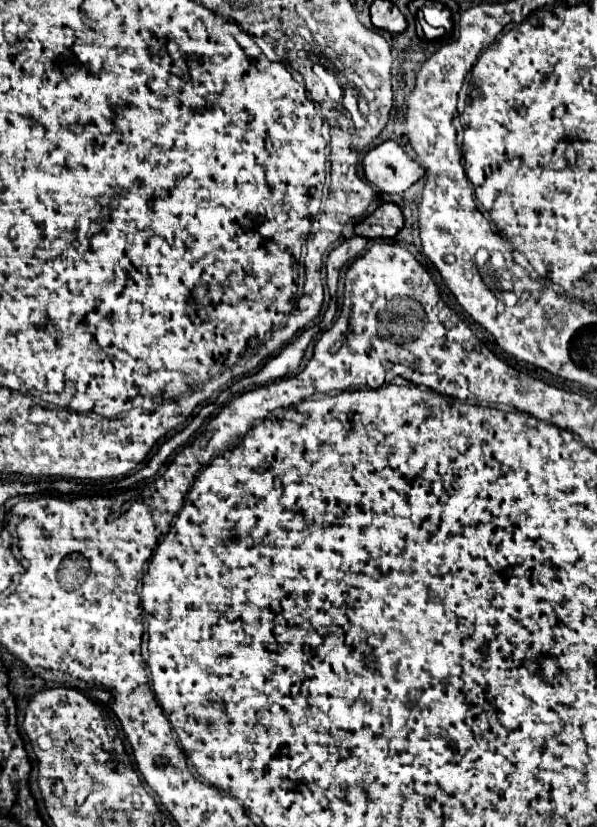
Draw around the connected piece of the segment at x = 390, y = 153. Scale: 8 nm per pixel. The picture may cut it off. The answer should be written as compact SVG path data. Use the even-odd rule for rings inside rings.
M392 139L368 151L362 165L366 179L386 193L404 193L424 175L424 169Z

